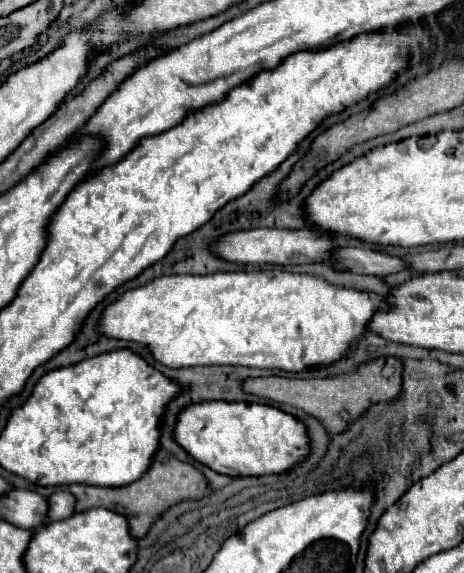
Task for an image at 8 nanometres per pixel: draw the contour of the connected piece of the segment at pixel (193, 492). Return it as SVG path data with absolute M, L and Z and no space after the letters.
M159 450L151 468L145 472L143 478L139 478L133 484L121 486L121 488L99 488L99 486L87 486L87 484L71 484L71 494L77 498L77 512L85 512L89 508L109 508L113 512L123 514L129 520L131 536L145 538L145 534L151 530L153 522L173 504L179 504L183 500L199 500L209 496L213 490L207 484L207 478L203 472L199 472L193 464L177 460L173 454Z

